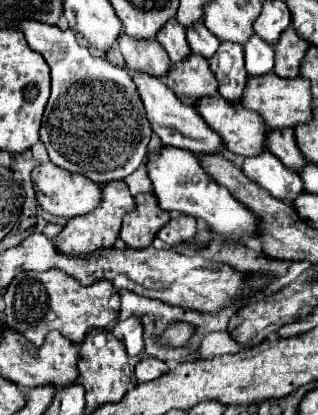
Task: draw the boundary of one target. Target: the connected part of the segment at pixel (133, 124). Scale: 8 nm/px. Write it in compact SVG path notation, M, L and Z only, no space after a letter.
M20 20L16 28L24 34L28 46L44 56L52 70L52 94L40 128L40 140L50 160L98 184L124 180L132 174L146 158L152 128L130 74L108 64L106 58L92 56L88 48L76 42L72 30L60 30L36 20Z

